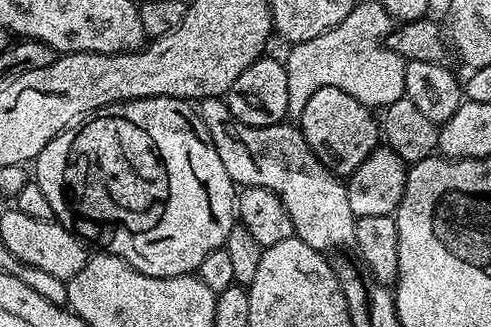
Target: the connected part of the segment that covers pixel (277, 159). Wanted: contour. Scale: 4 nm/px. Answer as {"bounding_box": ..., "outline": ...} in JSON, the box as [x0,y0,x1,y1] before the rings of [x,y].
{"bounding_box":[198,97,356,251],"outline":[[[218,97],[203,98],[199,102],[198,112],[206,123],[206,131],[210,131],[210,139],[218,151],[218,159],[222,159],[222,167],[226,167],[226,175],[230,175],[230,179],[237,186],[262,187],[276,193],[282,207],[286,207],[290,215],[293,234],[299,237],[302,243],[321,251],[340,249],[343,245],[355,246],[356,216],[354,211],[350,211],[347,184],[318,160],[295,124],[247,126],[234,117],[227,100]]]}

